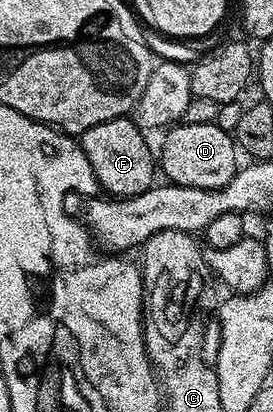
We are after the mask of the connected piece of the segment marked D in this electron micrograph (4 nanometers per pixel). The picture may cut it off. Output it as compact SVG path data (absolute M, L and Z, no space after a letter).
M180 122L166 132L163 152L158 152L157 163L168 175L172 184L183 183L186 187L197 189L217 189L232 179L237 170L235 155L237 144L232 132L218 127L217 123L189 124Z

